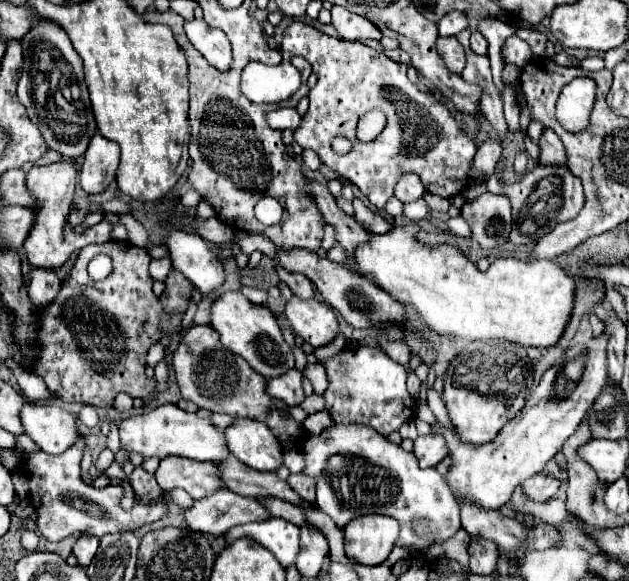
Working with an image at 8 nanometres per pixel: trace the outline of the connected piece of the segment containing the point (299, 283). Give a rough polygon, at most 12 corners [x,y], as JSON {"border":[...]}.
{"border":[[280,271],[290,291],[300,299],[312,299],[312,281],[300,273]]}

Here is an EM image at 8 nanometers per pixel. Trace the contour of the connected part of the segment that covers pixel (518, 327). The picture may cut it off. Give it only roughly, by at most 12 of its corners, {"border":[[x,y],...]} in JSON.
{"border":[[416,227],[368,233],[362,273],[444,335],[558,345],[576,279],[486,273]]}

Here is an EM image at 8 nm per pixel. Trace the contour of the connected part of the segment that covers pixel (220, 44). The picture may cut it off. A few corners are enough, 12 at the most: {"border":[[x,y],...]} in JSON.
{"border":[[204,19],[184,25],[190,43],[220,71],[232,65],[228,37]]}

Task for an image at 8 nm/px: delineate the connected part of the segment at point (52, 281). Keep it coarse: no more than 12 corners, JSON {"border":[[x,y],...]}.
{"border":[[34,269],[28,293],[38,309],[46,309],[60,291],[54,271]]}

